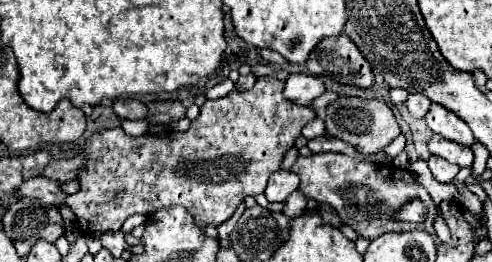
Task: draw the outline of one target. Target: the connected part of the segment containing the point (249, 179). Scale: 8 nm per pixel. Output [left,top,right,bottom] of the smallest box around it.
[64,77,318,233]

